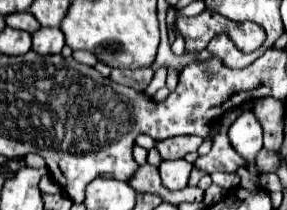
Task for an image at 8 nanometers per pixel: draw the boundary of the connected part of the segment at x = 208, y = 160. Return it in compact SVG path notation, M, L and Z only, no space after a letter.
M229 109L229 113L225 113L219 121L219 133L215 135L213 139L213 149L209 151L209 155L205 157L199 157L195 161L195 167L207 171L207 173L215 173L215 171L221 171L221 173L235 173L239 167L249 167L249 161L245 161L229 143L229 137L227 137L227 131L229 131L229 125L241 115L241 109Z

